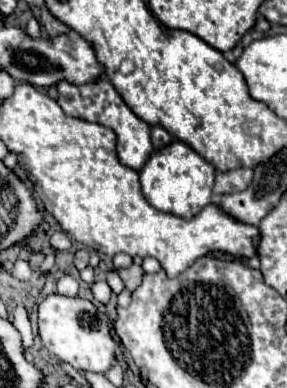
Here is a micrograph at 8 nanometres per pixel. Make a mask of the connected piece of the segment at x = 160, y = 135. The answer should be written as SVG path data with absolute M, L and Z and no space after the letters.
M152 126L152 144L154 144L154 150L160 150L164 146L168 146L172 142L172 136L160 128L160 126Z

